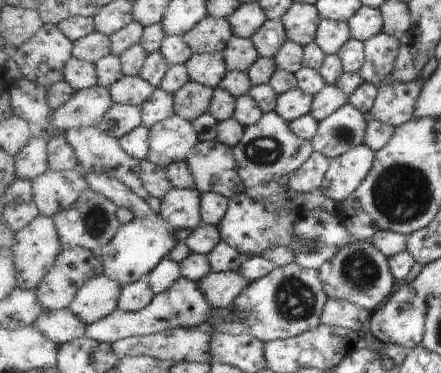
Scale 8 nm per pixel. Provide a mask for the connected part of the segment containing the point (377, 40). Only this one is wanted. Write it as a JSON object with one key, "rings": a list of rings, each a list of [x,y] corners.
{"rings":[[[383,31],[366,41],[366,62],[361,68],[364,81],[381,87],[389,81],[401,53],[402,39]]]}

